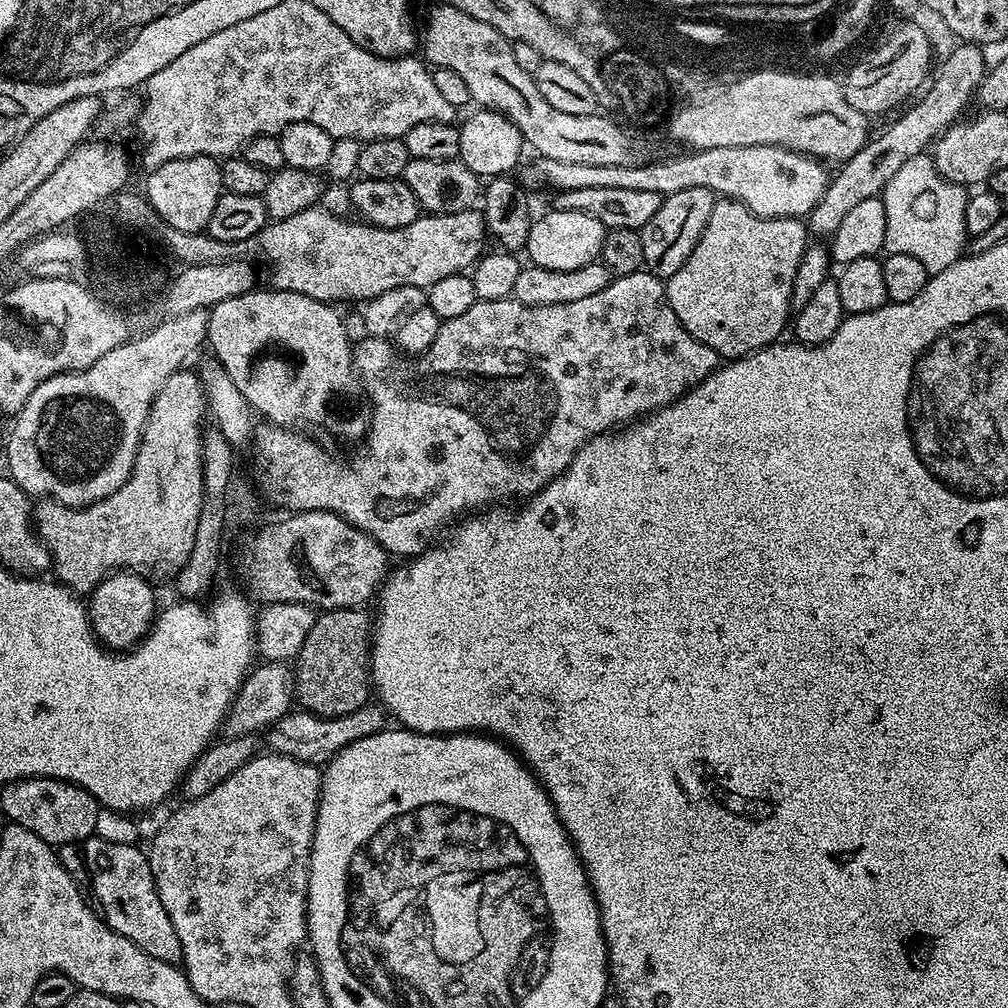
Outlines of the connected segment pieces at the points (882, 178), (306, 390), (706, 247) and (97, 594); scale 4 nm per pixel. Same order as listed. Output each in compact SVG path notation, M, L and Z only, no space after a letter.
M967 42L957 45L941 62L940 69L938 64L926 91L919 97L920 104L914 105L905 116L898 117L877 140L862 146L851 159L839 167L840 173L827 181L827 188L821 200L813 207L806 220L813 237L835 236L838 226L842 226L842 218L846 218L846 214L850 214L850 210L854 210L858 202L866 202L866 198L880 196L887 189L890 178L894 178L894 174L898 174L898 170L902 170L902 166L906 166L910 158L921 155L927 149L924 147L928 143L929 147L961 119L959 116L963 114L964 107L974 100L980 83L984 81L986 63L984 64L985 49L981 45Z
M271 286L265 288L257 287L251 292L243 292L234 298L226 298L222 302L213 304L208 312L208 335L206 337L207 347L212 347L214 358L222 362L226 374L230 374L230 382L238 386L238 390L244 395L253 411L260 411L265 416L265 421L276 426L296 426L292 424L328 424L335 418L336 412L340 412L356 396L358 392L358 377L352 366L353 345L348 344L348 332L344 329L344 320L335 312L331 303L323 300L315 300L306 294L297 292L287 292L286 290L276 290Z
M717 199L715 206L712 207L710 220L706 222L706 226L702 230L702 234L698 238L698 242L694 246L690 258L686 258L684 265L681 266L675 274L667 277L666 280L668 301L674 310L674 314L678 318L678 322L697 342L710 346L710 350L714 350L716 355L721 358L750 356L760 348L767 348L769 344L777 343L777 341L781 339L780 331L782 331L783 328L786 328L786 321L789 319L790 309L792 308L794 274L798 274L798 262L802 262L802 254L804 253L805 248L808 247L809 243L810 232L803 219L793 217L778 217L776 219L760 217L749 211L746 205L740 203L739 199Z
M117 570L111 576L105 576L104 581L91 593L87 605L88 619L92 621L92 631L97 640L108 650L128 650L148 635L157 615L156 596L152 593L153 585L135 570Z

